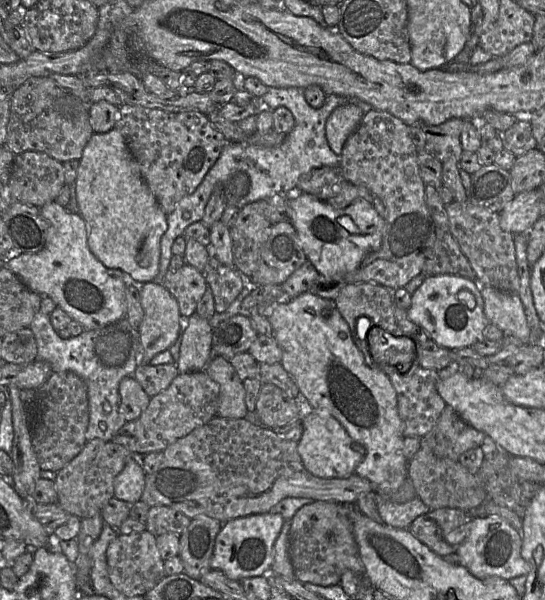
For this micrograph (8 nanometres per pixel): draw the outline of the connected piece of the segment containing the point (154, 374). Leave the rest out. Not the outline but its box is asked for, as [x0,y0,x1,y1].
[133,364,179,397]

